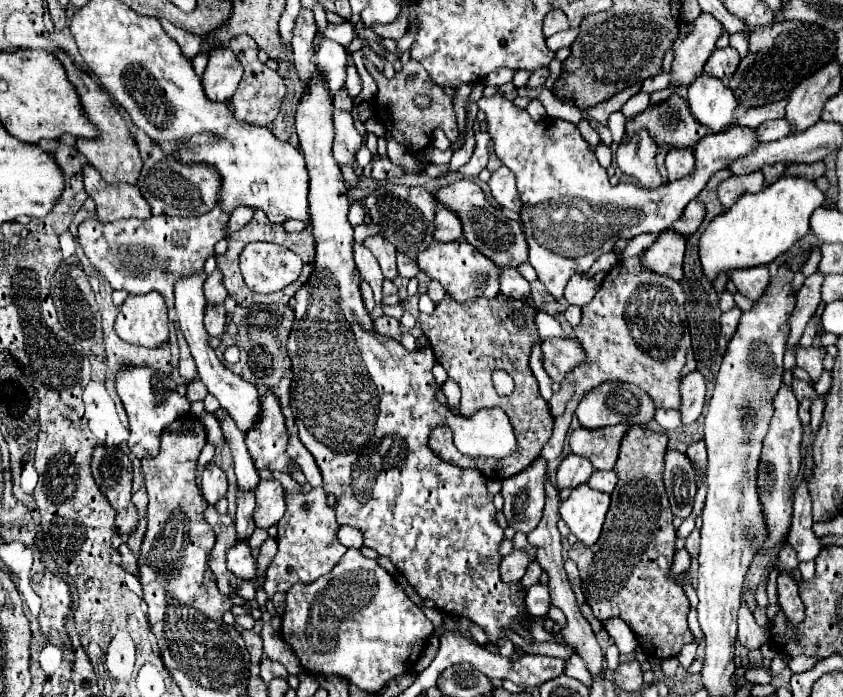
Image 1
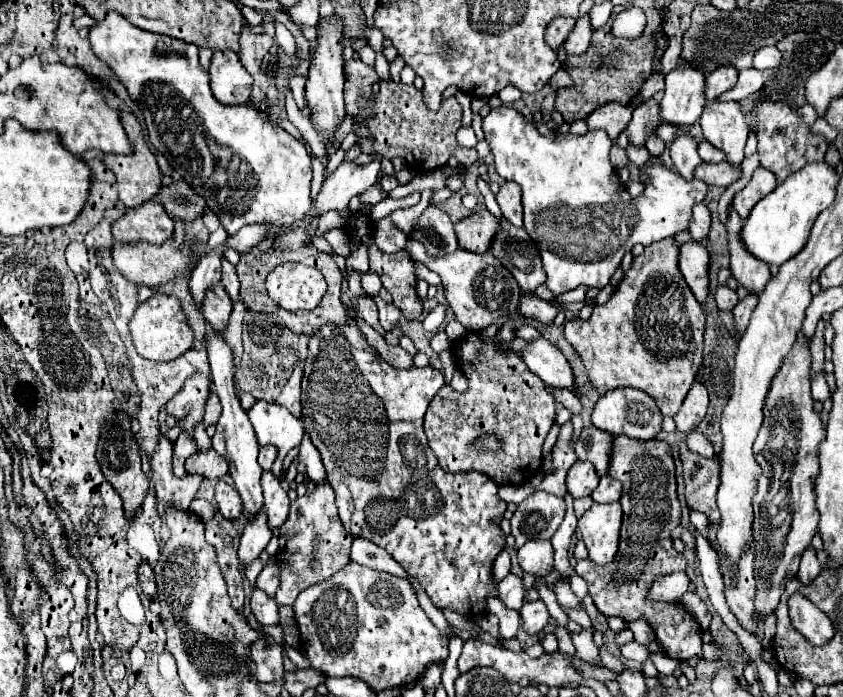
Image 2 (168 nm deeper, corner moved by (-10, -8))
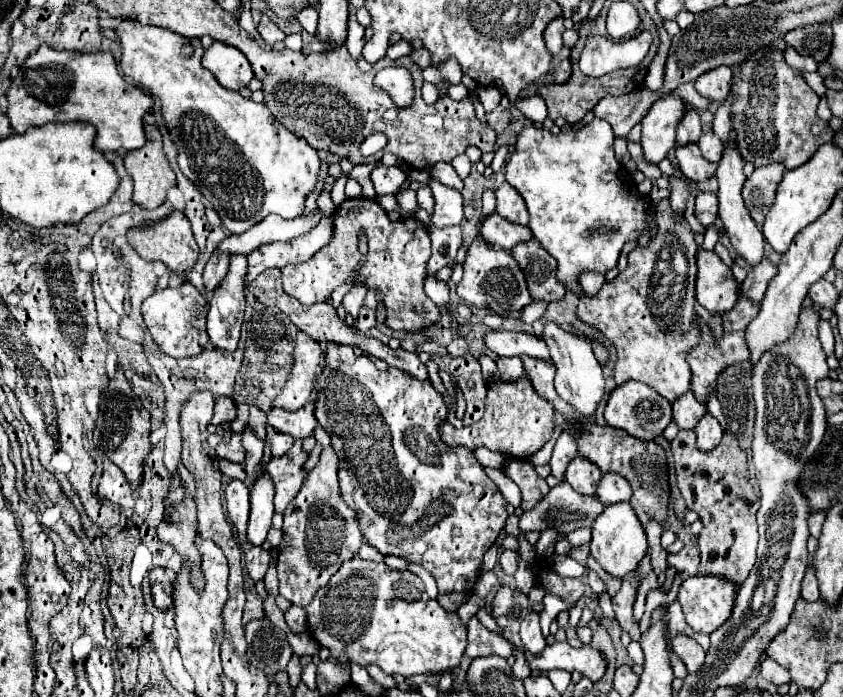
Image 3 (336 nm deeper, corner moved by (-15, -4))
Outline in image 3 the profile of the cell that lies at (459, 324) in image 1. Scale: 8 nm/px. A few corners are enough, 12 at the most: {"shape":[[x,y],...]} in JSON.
{"shape":[[527,378],[491,384],[485,416],[439,430],[451,448],[527,460],[551,438],[553,404]]}

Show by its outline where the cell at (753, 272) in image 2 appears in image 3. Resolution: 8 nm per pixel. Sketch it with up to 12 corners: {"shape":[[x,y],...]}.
{"shape":[[731,144],[715,172],[719,218],[737,254],[755,266],[765,238],[741,188],[743,160]]}

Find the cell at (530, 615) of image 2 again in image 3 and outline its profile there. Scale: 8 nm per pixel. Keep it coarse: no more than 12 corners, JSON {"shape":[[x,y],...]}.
{"shape":[[539,614],[521,622],[523,650],[539,656],[545,648]]}

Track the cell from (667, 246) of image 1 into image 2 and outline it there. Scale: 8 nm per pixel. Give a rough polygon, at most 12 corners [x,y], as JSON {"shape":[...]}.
{"shape":[[688,240],[678,268],[700,304],[708,296],[708,250]]}

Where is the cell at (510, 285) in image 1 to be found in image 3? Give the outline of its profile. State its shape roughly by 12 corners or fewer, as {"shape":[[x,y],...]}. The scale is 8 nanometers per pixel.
{"shape":[[549,322],[555,390],[591,418],[605,392],[589,340]]}

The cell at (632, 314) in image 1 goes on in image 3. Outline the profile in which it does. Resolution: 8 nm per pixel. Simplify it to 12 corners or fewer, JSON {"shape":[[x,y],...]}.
{"shape":[[657,202],[657,236],[577,316],[615,344],[617,384],[669,402],[699,344],[685,220]]}

